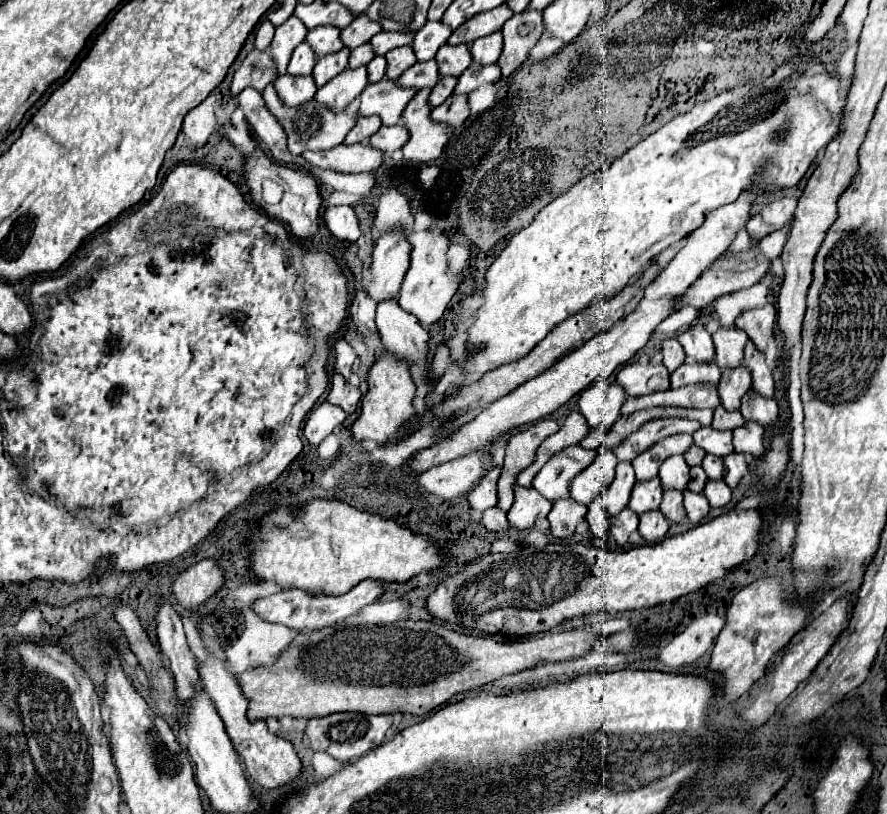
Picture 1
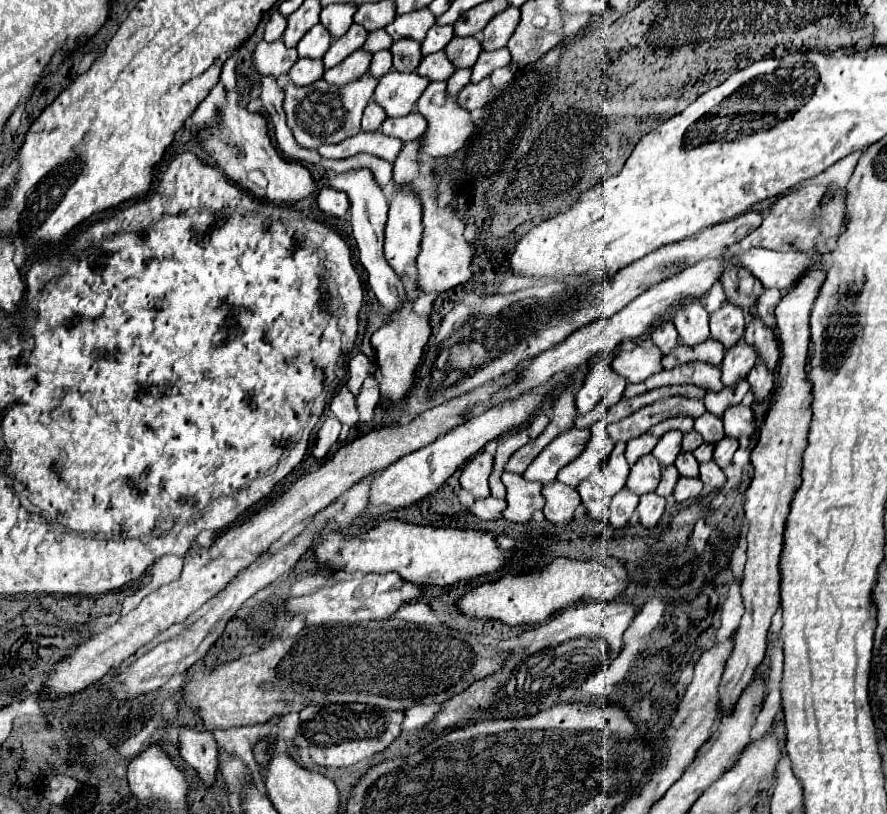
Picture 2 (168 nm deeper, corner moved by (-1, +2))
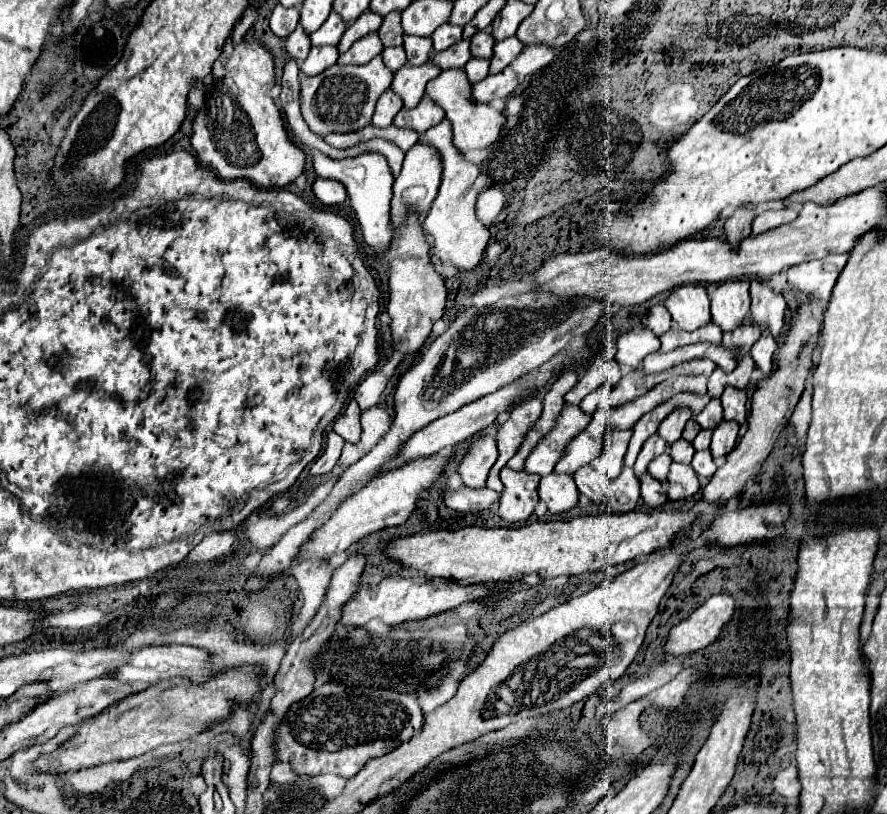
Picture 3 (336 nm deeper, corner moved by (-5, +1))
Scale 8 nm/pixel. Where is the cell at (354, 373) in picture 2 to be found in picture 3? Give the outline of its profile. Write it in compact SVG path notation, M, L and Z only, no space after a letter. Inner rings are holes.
M372 370L364 376L364 380L358 384L358 390L354 394L354 400L358 402L360 410L368 410L372 406L376 406L380 402L380 396L386 388L386 378L382 372L378 370Z

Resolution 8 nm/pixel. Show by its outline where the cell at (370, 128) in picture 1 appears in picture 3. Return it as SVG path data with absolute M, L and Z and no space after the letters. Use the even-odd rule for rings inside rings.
M386 90L376 104L376 112L372 118L372 124L376 128L386 128L392 124L394 116L402 110L402 98L398 94L394 94L392 90Z

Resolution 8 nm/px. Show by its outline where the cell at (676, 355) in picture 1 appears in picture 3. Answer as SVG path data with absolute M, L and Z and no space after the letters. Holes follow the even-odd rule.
M656 304L656 306L652 306L652 308L648 310L648 314L646 314L646 318L644 318L644 326L650 328L656 336L660 336L662 332L670 330L670 326L672 326L672 316L670 316L670 312L664 308L664 304Z

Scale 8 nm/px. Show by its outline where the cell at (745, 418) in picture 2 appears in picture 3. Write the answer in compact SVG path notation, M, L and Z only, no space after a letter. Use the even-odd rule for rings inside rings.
M726 386L726 390L720 396L724 418L736 420L738 424L746 422L746 394L742 390L736 390L734 386Z

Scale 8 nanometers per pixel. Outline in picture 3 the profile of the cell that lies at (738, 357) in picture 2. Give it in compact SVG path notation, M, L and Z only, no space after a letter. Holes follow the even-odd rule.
M746 318L742 326L734 328L732 332L724 332L722 344L726 348L738 348L740 354L748 354L752 344L758 340L758 336L760 336L760 328L750 318Z

